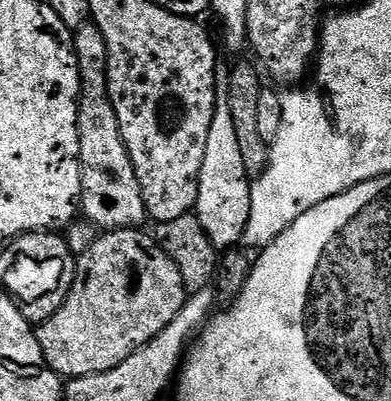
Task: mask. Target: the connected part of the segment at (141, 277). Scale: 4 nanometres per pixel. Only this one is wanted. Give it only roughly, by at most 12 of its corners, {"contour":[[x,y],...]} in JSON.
{"contour":[[143,228],[100,233],[38,323],[60,379],[109,372],[189,291]]}

